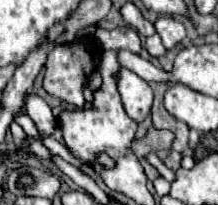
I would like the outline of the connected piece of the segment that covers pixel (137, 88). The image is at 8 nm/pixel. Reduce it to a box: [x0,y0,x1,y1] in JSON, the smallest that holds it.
[119,67,153,123]

